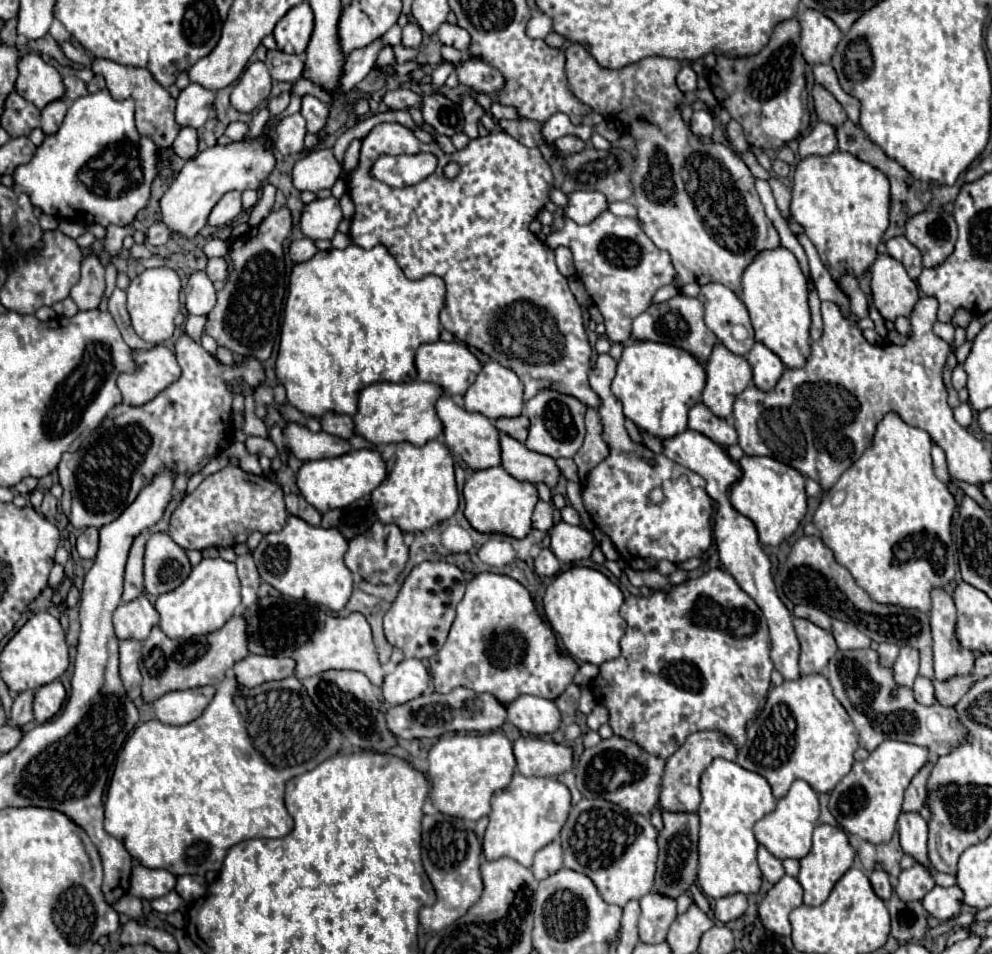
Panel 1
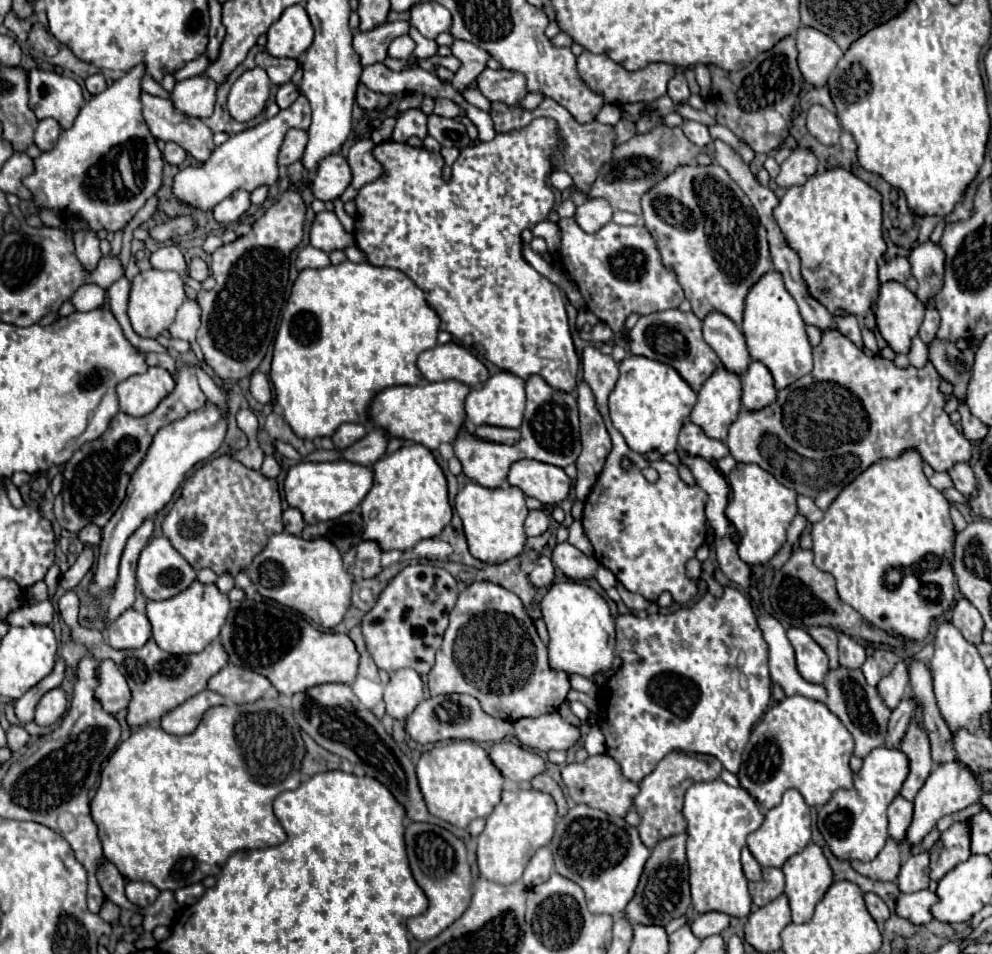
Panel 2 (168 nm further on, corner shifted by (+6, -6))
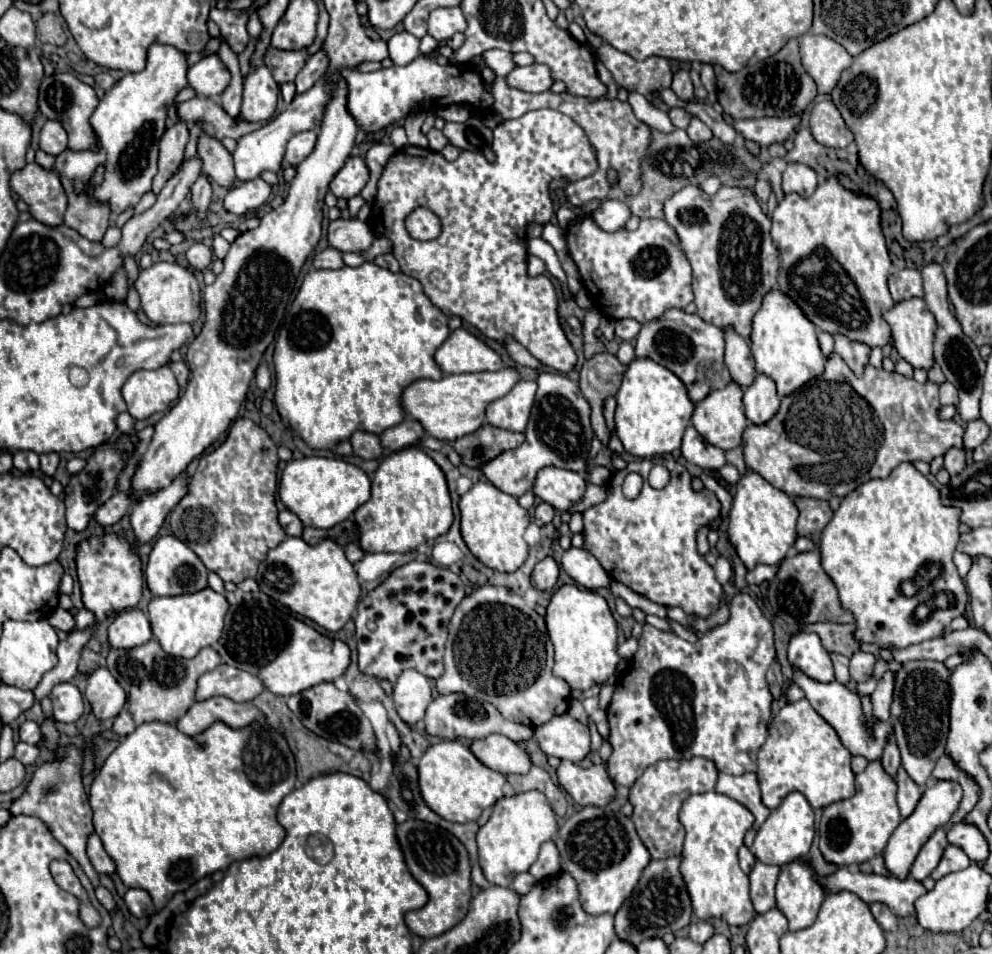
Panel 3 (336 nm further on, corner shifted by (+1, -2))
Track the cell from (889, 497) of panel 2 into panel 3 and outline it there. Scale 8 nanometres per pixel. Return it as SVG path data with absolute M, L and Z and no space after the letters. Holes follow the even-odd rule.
M903 462L893 468L893 472L885 480L869 480L847 494L833 520L821 534L821 564L839 590L841 606L855 618L853 638L857 642L877 644L879 648L891 650L907 648L911 644L921 644L925 640L941 636L951 620L965 612L965 604L969 600L965 582L961 580L953 564L957 542L959 510L943 506L939 500L939 490L923 474L919 474L911 462ZM937 592L953 594L953 606L949 606L947 610L937 608L925 622L915 622L915 608L921 602L929 602Z

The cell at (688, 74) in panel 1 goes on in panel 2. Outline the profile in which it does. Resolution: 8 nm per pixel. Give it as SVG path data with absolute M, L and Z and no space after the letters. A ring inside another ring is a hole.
M678 72L670 82L668 82L668 96L674 102L686 102L690 98L690 90L688 90L688 82L684 78L682 72Z

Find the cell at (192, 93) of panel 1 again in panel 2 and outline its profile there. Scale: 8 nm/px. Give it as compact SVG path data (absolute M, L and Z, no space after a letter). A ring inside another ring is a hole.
M204 76L176 82L176 88L172 90L172 104L180 114L208 118L214 112L216 88L216 82Z

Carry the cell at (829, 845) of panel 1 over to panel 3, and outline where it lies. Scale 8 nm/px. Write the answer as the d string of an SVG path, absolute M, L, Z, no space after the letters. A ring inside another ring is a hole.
M791 862L777 880L777 908L789 922L789 930L801 930L815 922L827 892L817 884L815 872L807 864Z

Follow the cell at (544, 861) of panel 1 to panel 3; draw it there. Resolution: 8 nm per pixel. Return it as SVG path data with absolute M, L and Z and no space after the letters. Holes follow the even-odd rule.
M545 842L541 846L541 852L539 852L535 864L529 868L529 872L537 880L545 880L545 878L559 874L559 864L561 864L561 860L559 860L559 852L557 852L555 842Z

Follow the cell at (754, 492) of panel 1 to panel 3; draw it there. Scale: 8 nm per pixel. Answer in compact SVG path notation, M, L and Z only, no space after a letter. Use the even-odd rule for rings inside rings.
M749 470L735 486L733 496L733 508L729 514L729 542L733 544L737 556L745 564L747 570L753 570L757 564L779 564L789 548L797 540L797 508L791 496L787 496L783 490L771 486L765 478L761 478L757 472Z

